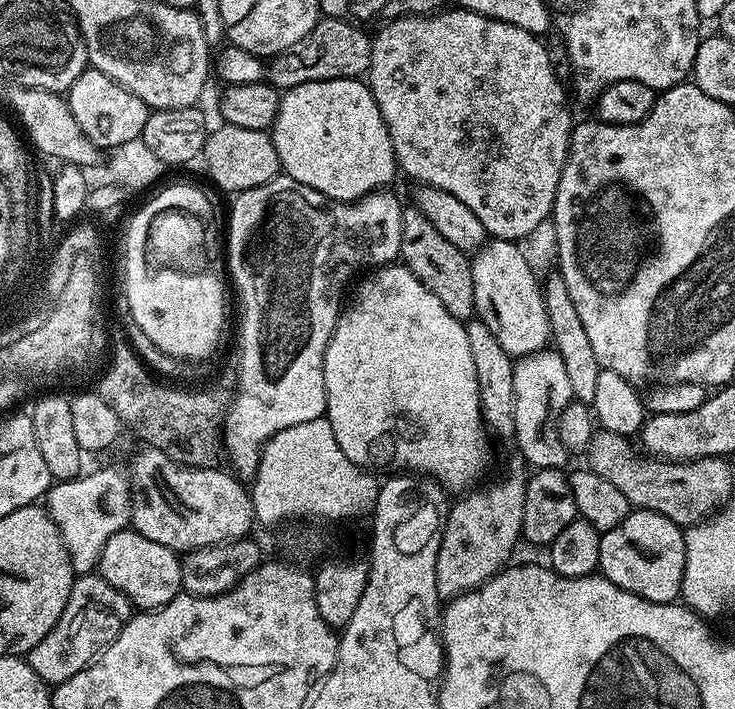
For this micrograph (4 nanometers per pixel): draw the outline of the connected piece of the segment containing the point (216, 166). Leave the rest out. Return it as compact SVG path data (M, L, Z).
M221 123L220 128L212 128L208 133L208 139L204 141L202 160L208 163L208 176L224 192L239 194L250 190L254 186L262 186L266 182L275 180L281 175L280 159L278 150L274 150L274 142L268 132L258 130L242 130L242 126Z

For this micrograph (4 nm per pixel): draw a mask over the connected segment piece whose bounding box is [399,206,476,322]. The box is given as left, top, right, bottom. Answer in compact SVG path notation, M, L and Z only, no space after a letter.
M417 206L404 208L402 214L402 246L399 259L430 291L446 306L454 319L467 322L473 319L476 303L474 302L474 278L469 257L454 242L450 242L438 226Z

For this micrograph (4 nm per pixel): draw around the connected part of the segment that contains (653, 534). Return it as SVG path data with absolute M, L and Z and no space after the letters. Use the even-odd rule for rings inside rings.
M645 508L629 511L621 524L614 526L600 537L599 575L604 576L614 586L630 594L638 594L650 602L671 604L680 596L680 587L686 566L686 546L684 545L685 529L657 512Z

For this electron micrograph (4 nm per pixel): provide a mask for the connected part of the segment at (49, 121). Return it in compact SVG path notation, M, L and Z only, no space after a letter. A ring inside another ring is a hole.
M13 85L10 88L8 100L20 118L19 123L26 133L27 139L44 154L64 160L63 163L84 166L95 161L97 149L89 143L74 122L72 111L69 110L67 101L59 94L43 91L41 88L26 88Z

